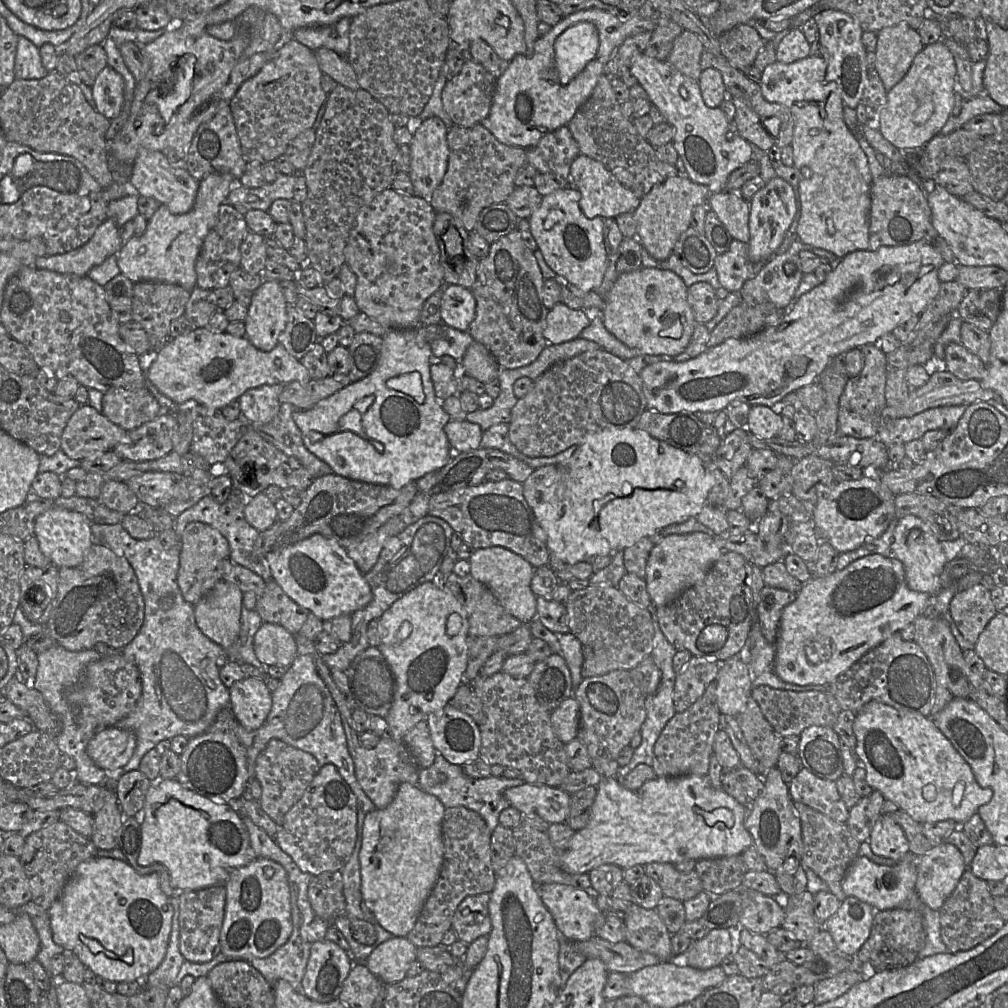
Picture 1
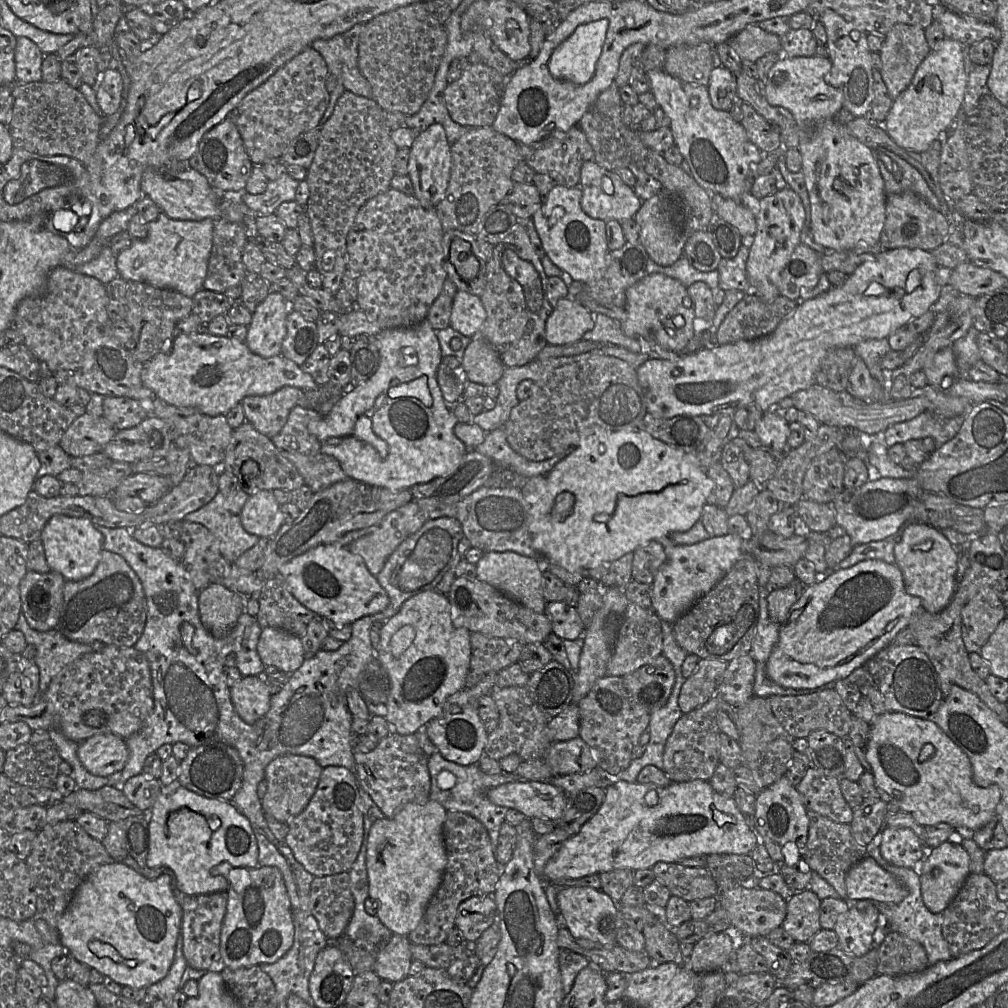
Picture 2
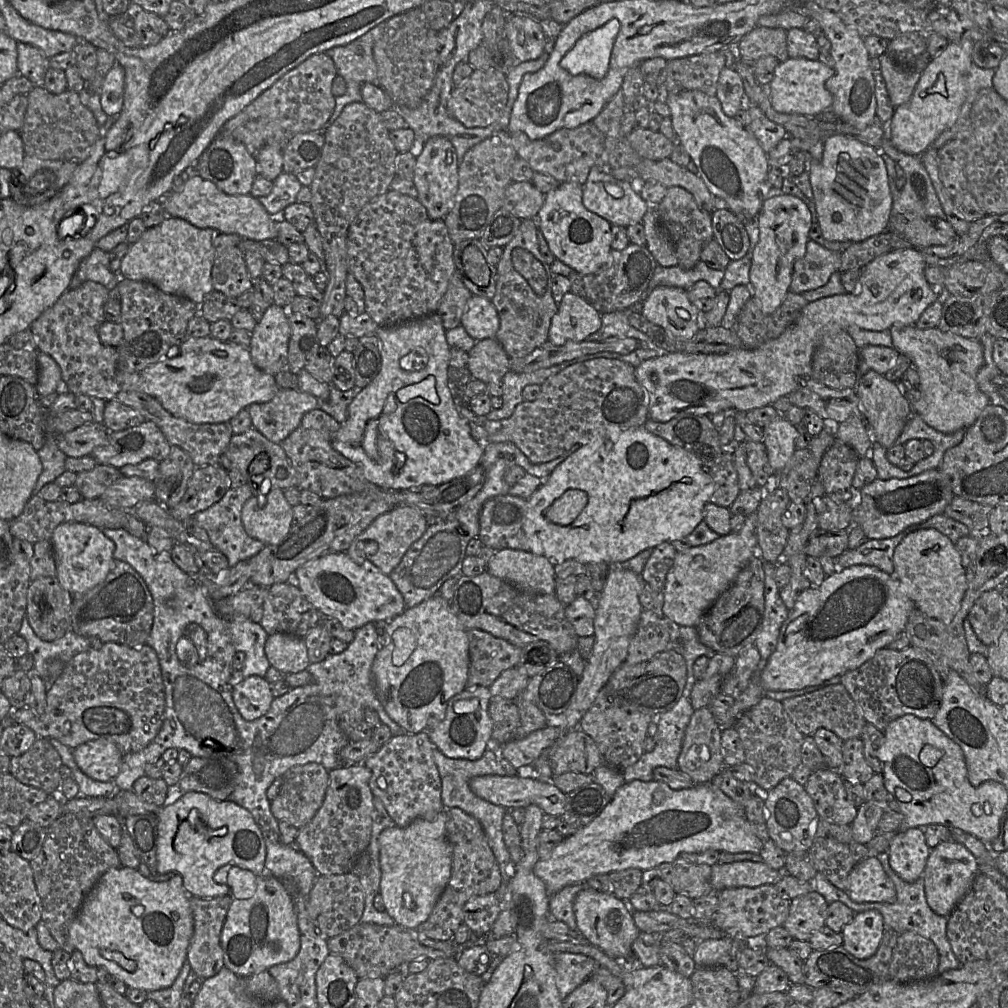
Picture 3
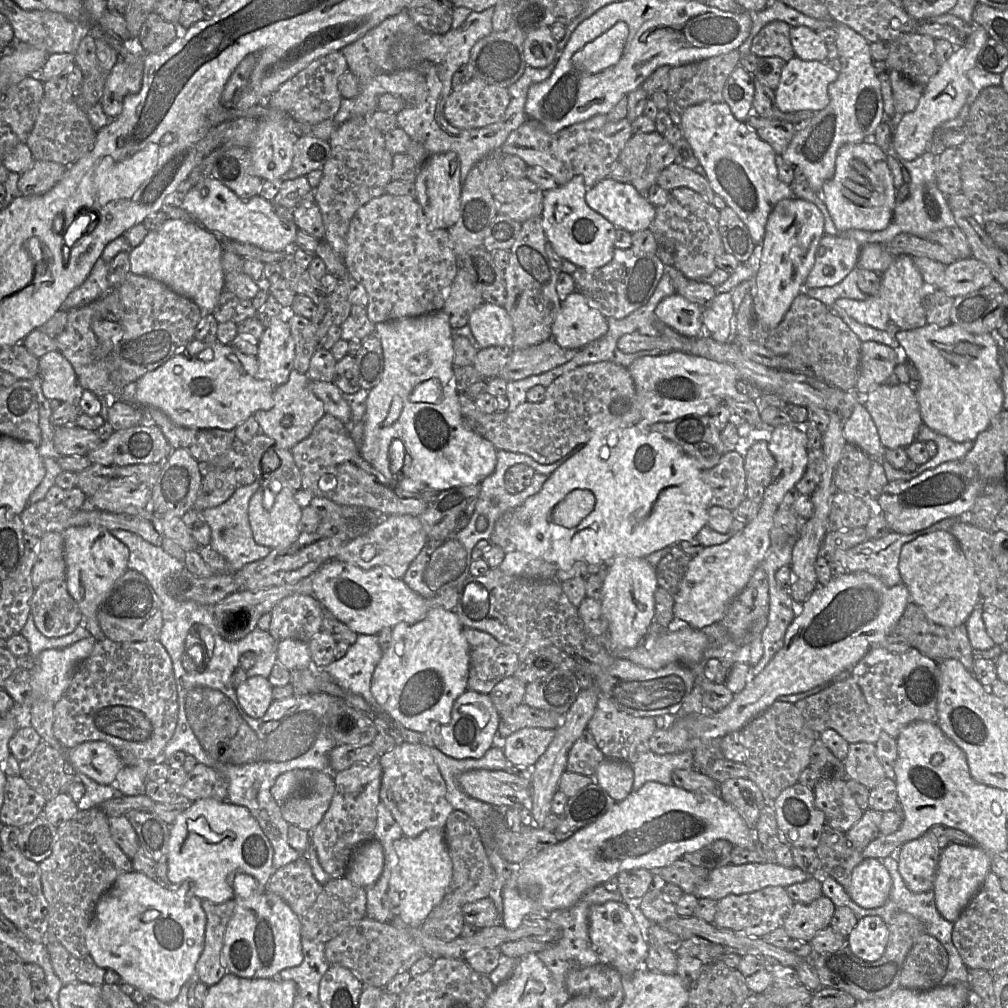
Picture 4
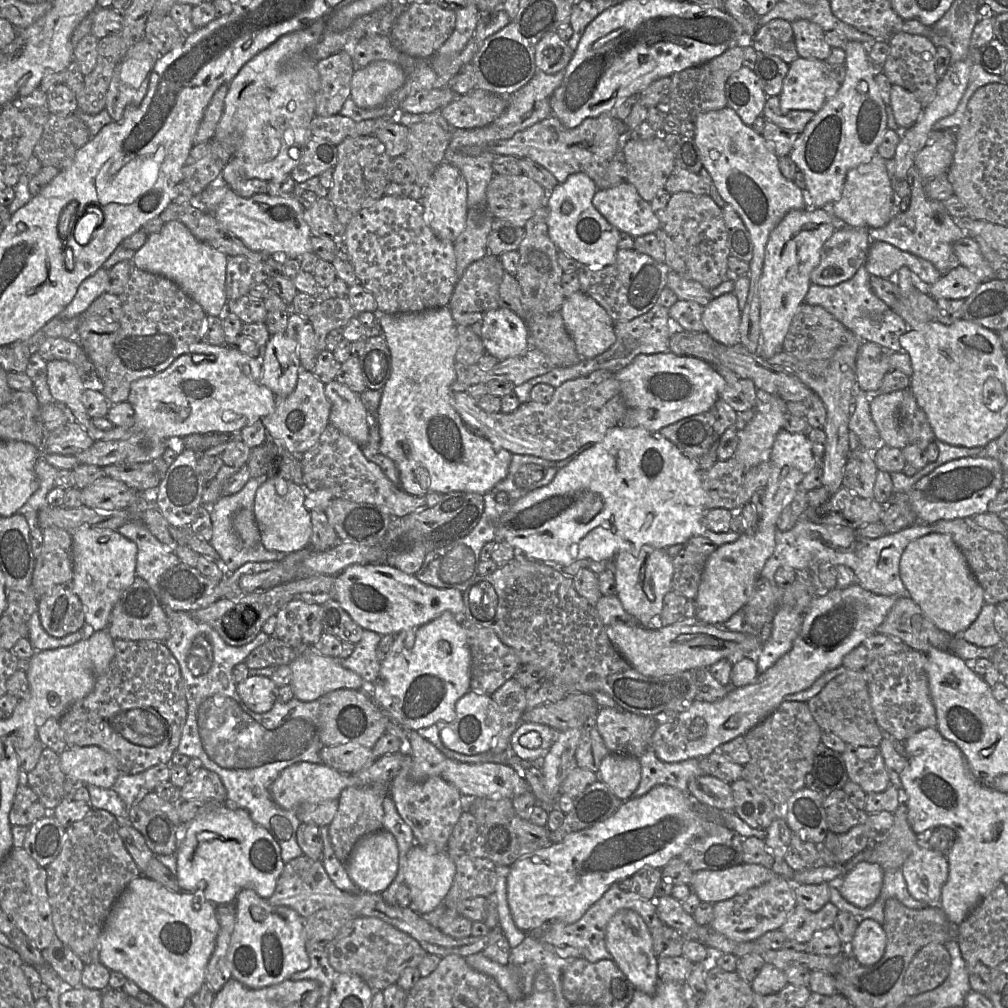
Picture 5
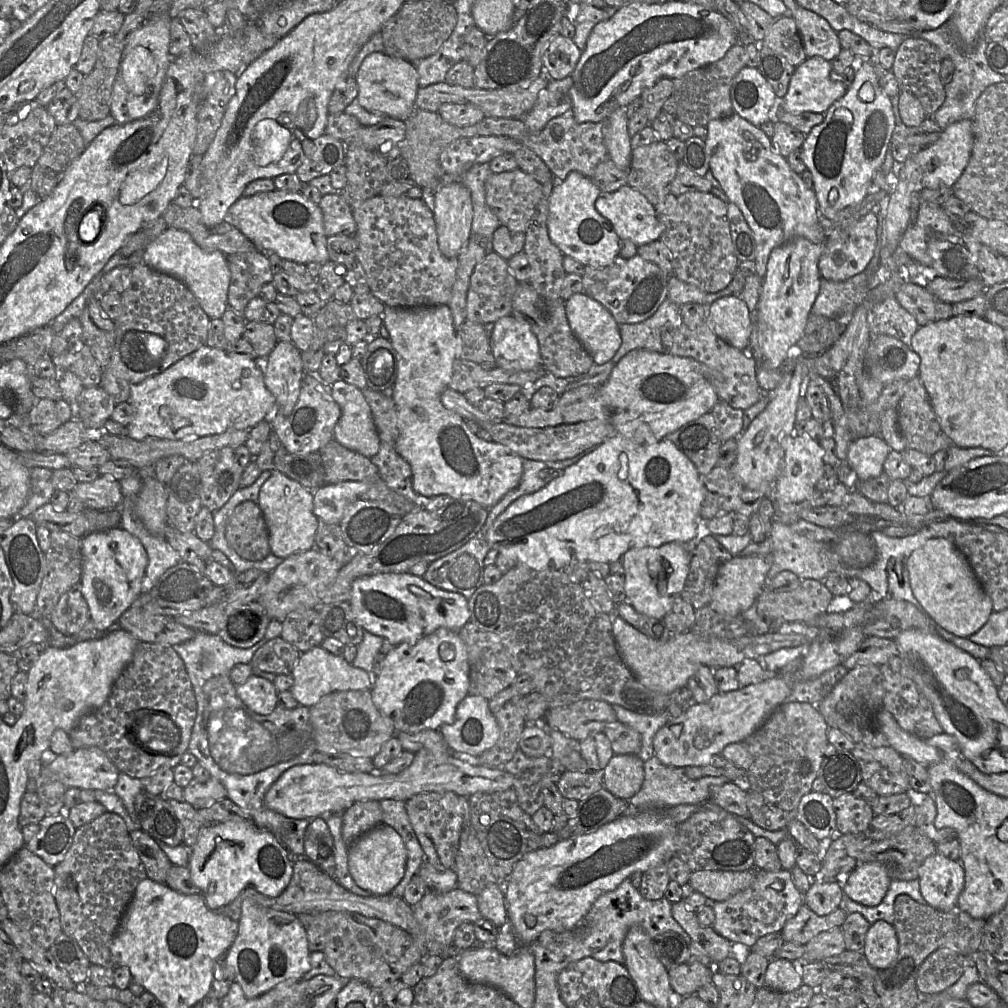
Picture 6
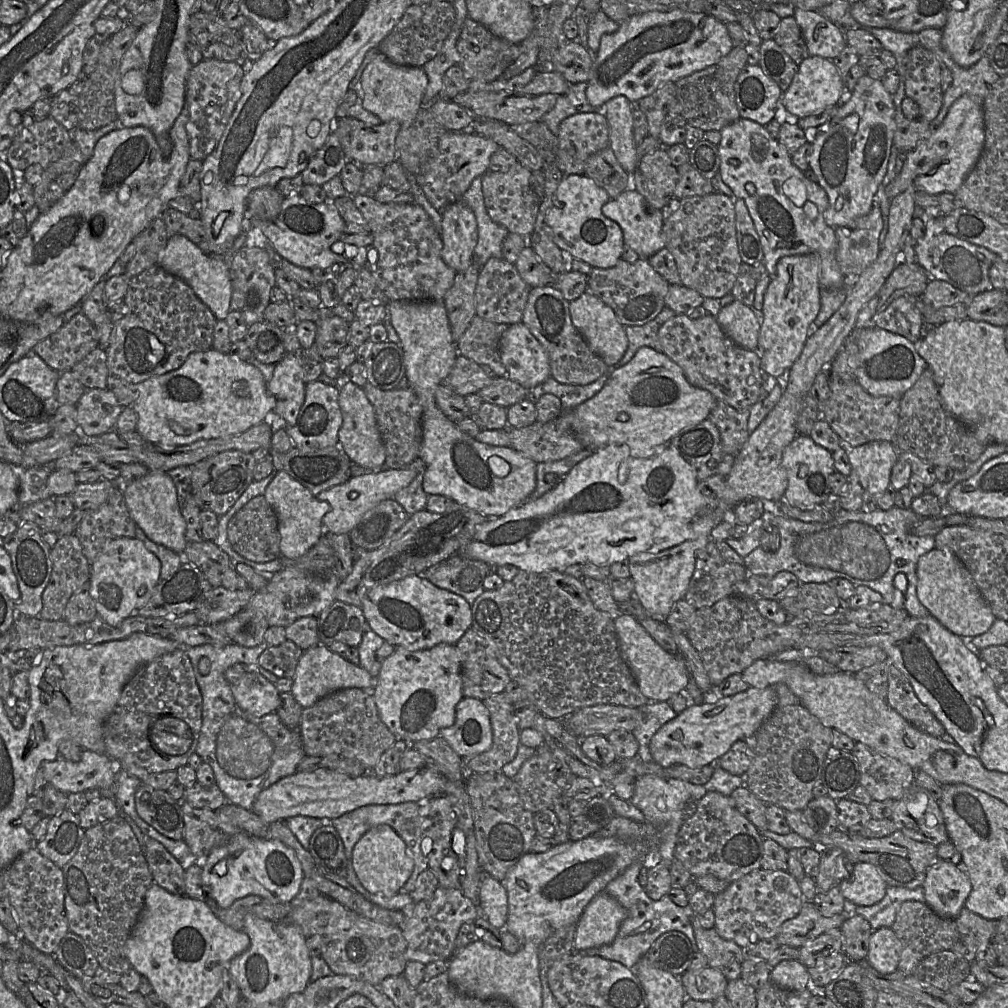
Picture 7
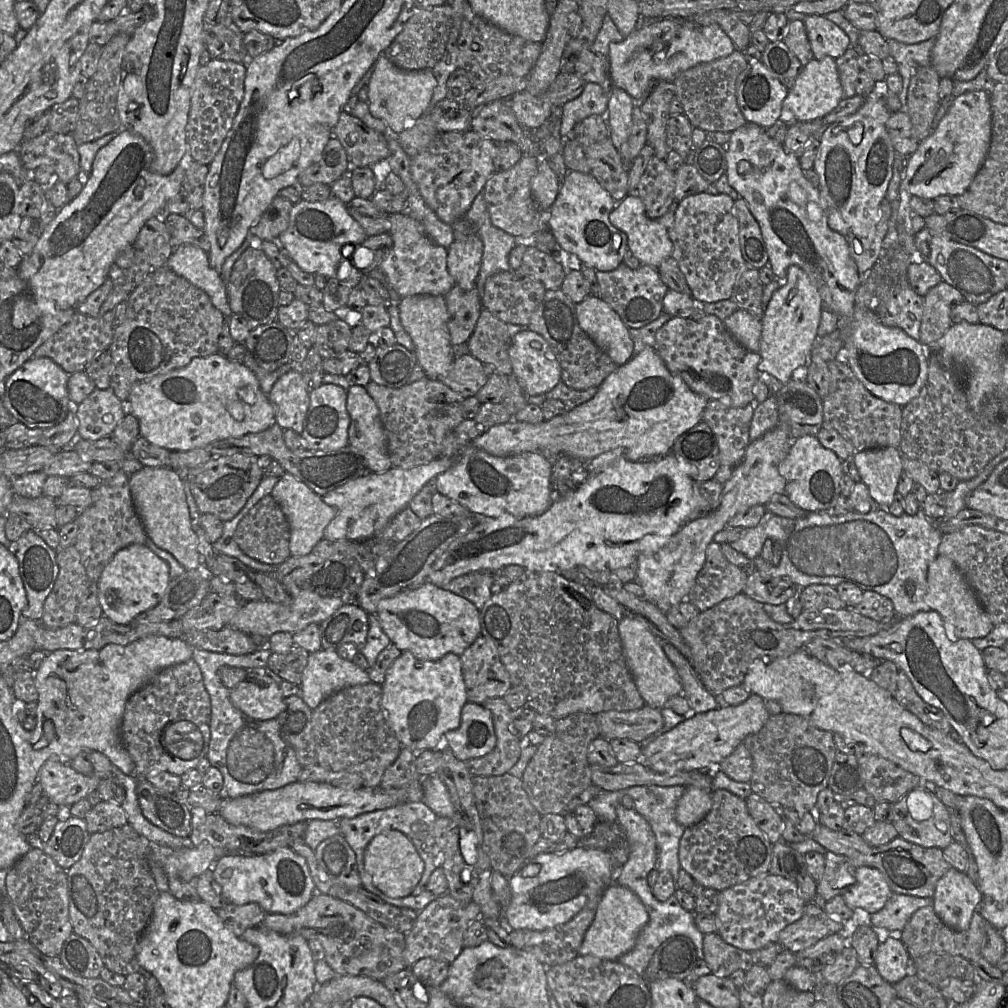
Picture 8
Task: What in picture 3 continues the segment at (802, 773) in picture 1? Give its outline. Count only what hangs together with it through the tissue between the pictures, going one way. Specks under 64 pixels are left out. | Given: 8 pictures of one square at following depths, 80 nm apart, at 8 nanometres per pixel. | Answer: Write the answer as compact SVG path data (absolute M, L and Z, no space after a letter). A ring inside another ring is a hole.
M821 769L811 773L804 786L820 818L838 825L851 825L857 807L849 800L839 771Z

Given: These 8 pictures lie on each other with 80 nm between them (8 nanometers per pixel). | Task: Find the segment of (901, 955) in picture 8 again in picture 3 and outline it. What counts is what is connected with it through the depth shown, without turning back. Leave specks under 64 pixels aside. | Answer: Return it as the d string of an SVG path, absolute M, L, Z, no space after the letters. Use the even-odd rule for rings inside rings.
M877 910L855 913L853 919L841 930L842 946L855 958L873 956L885 931L882 914Z

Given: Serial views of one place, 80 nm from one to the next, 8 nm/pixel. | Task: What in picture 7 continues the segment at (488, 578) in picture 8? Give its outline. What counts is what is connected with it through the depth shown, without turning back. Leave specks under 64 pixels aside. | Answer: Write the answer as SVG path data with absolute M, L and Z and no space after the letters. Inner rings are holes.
M455 554L422 575L435 586L460 595L471 605L484 592L484 579L493 571L493 567L481 560Z

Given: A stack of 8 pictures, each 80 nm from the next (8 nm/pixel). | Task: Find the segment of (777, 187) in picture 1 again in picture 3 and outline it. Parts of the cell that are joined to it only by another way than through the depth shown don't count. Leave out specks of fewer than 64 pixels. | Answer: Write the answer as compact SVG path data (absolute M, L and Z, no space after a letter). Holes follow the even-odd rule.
M778 193L764 201L755 219L759 229L759 241L751 260L750 288L762 311L772 314L789 292L795 263L805 255L806 245L810 240L812 215L800 198Z

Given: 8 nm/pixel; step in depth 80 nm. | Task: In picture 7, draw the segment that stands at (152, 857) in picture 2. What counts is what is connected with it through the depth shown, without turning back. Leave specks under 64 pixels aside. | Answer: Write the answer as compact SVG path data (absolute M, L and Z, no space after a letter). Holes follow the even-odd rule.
M239 833L212 849L201 867L201 882L208 899L227 908L237 899L255 895L273 903L290 902L299 892L304 873L294 851L275 839Z

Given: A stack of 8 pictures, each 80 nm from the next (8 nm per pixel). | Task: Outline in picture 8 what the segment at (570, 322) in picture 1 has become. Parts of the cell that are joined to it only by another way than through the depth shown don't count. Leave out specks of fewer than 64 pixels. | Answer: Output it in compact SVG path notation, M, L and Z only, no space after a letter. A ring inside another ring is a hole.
M589 295L575 308L580 327L614 363L621 366L631 360L633 340L629 328L610 305Z

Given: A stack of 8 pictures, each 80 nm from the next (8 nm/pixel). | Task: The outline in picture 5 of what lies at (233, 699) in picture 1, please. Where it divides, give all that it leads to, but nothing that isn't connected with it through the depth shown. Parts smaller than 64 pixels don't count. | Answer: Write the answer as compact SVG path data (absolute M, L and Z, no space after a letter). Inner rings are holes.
M248 676L236 686L244 704L253 712L263 714L271 710L276 699L277 687L265 676Z

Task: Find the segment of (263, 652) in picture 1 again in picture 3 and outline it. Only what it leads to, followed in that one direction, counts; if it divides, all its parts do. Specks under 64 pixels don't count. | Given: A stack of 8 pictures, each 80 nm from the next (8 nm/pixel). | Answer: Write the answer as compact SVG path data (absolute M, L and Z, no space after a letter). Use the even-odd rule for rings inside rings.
M284 633L268 636L265 654L270 665L285 674L305 671L310 664L304 639Z

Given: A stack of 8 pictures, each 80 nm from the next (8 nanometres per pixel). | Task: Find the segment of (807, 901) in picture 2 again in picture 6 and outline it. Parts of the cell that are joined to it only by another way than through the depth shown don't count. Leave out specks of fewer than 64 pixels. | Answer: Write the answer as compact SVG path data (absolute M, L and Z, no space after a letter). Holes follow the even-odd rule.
M803 903L798 912L785 922L780 933L785 941L805 945L820 932L841 927L847 914L839 907L828 915L818 915Z

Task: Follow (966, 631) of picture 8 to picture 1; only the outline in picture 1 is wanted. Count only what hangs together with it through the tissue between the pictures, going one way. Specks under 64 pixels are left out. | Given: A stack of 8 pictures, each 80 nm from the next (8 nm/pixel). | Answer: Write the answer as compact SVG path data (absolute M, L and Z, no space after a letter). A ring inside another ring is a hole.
M913 515L900 518L897 522L891 544L891 553L904 566L906 582L911 590L936 595L942 588L942 574L947 563L941 541L932 529Z

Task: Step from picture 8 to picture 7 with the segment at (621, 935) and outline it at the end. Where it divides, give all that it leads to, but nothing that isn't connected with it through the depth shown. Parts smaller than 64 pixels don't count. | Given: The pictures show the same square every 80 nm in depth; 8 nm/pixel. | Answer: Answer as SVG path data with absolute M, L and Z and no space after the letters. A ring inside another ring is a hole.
M604 891L598 893L577 921L575 950L583 951L611 943L626 917L626 909L614 897Z

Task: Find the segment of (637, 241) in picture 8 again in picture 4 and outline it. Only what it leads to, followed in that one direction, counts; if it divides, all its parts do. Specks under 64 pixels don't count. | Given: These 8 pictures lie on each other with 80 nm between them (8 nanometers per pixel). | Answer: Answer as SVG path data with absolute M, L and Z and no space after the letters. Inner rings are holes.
M609 177L588 188L586 203L615 227L634 233L650 229L656 207L631 183L617 182Z

